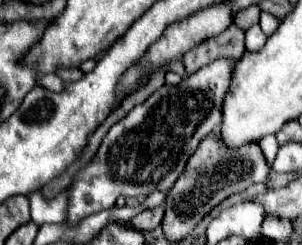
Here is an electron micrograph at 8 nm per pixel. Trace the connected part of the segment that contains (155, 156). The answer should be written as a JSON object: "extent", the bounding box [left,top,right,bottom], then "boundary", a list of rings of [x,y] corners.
{"extent":[68,59,236,225],"boundary":[[[214,59],[194,75],[182,79],[180,85],[164,85],[146,103],[136,105],[124,119],[114,123],[104,137],[96,157],[82,169],[70,185],[68,225],[110,209],[118,195],[138,197],[150,191],[170,191],[178,175],[184,171],[188,157],[208,133],[216,131],[222,121],[224,95],[230,87],[236,59]]]}

